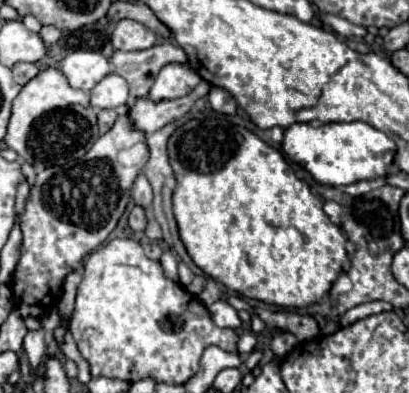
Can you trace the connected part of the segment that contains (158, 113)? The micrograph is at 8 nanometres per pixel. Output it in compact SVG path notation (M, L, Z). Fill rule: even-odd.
M202 82L192 94L178 98L178 100L160 100L154 102L150 98L136 98L132 100L132 104L126 104L126 116L132 124L132 128L148 134L148 132L156 132L162 126L166 126L168 122L172 122L174 118L184 116L192 104L198 98L204 98L210 90L208 82Z

